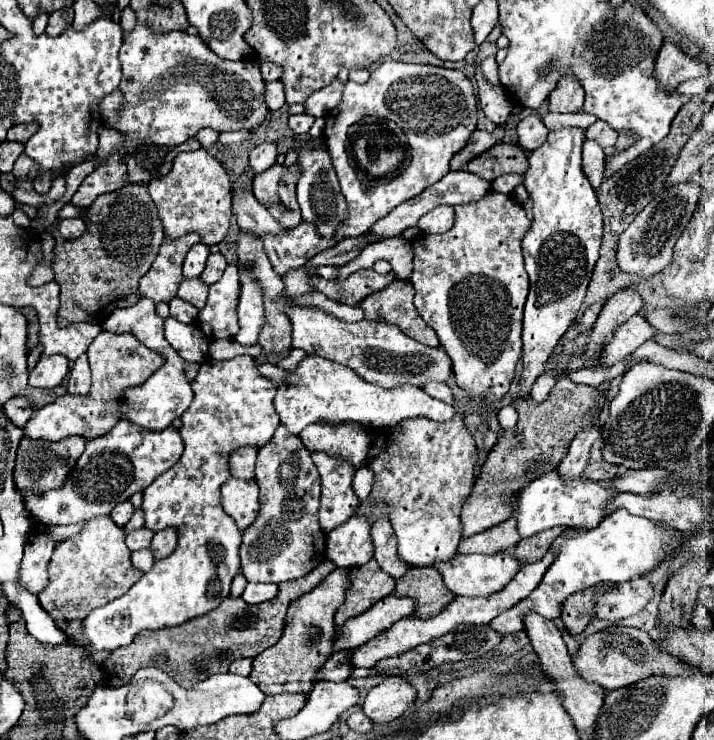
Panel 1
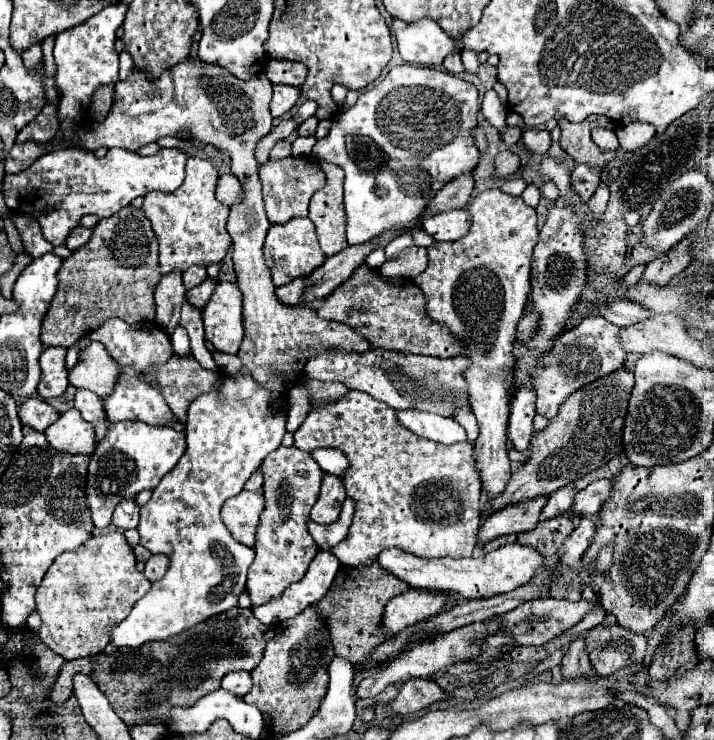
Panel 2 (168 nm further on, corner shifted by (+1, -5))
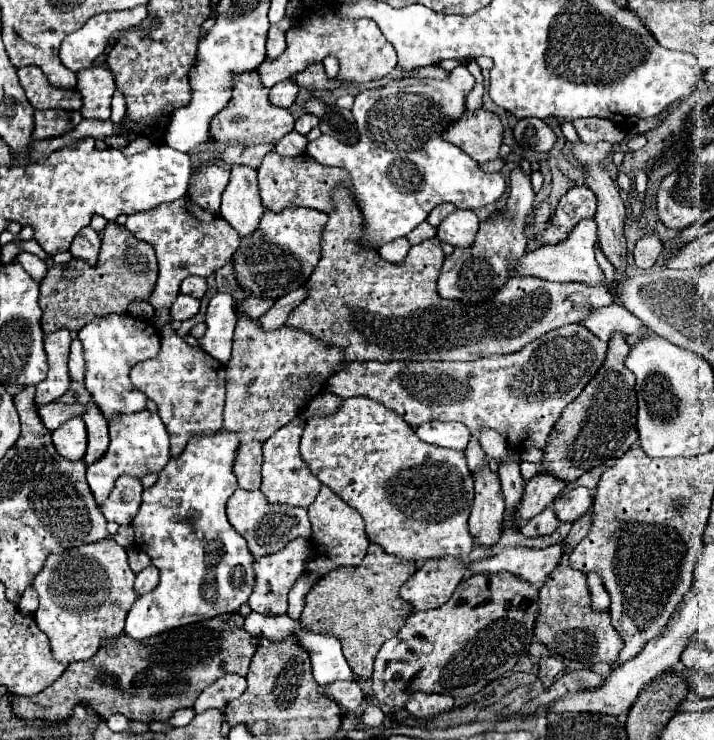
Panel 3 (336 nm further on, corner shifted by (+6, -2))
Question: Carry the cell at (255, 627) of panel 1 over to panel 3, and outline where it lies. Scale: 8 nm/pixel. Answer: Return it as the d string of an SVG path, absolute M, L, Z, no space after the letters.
M240 614L204 620L144 640L132 640L122 634L104 640L90 660L72 662L68 670L38 696L14 696L12 712L28 724L36 720L64 722L72 716L74 706L86 704L102 718L120 712L128 720L166 722L176 710L194 706L200 692L224 674L246 676L254 652L256 640L244 630L244 618Z

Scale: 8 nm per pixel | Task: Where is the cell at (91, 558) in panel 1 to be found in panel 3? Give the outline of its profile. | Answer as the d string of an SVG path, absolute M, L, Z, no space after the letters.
M112 538L84 544L56 556L50 554L42 572L34 578L34 588L40 596L36 622L50 638L52 654L62 664L88 660L96 654L104 640L124 632L124 620L136 600L134 572L128 566L128 556Z

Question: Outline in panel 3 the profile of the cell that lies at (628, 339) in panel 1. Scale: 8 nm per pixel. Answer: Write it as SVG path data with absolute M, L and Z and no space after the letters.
M568 324L548 334L540 336L538 340L524 346L520 352L506 354L506 356L488 356L474 362L352 362L344 370L336 372L328 380L328 390L342 396L364 396L384 404L388 410L396 412L408 426L416 428L420 424L432 420L456 420L462 422L470 430L470 442L464 450L468 458L470 472L476 472L480 464L486 462L486 454L480 448L476 434L484 428L496 430L504 436L506 444L512 450L524 450L528 446L546 448L548 436L560 418L562 410L584 390L584 386L594 378L598 368L606 358L608 344L598 340L590 330L582 324Z

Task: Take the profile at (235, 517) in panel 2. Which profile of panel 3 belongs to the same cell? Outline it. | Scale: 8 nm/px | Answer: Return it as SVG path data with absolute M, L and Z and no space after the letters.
M236 490L226 506L228 520L238 534L242 534L248 542L254 558L268 556L272 552L282 550L294 538L310 538L310 520L306 508L294 508L288 504L270 504L260 490Z

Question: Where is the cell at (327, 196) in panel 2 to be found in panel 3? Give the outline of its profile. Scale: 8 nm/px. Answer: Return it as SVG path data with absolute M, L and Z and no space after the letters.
M342 186L334 190L334 212L328 214L328 224L322 236L322 260L306 282L308 294L300 306L296 306L288 320L288 328L304 330L316 340L338 346L344 356L336 372L348 362L392 362L392 360L478 360L494 354L512 354L522 350L528 342L538 336L580 322L588 316L590 310L612 304L612 294L604 284L588 286L576 282L548 282L538 278L520 278L512 276L504 282L504 288L496 292L484 304L464 304L460 300L444 300L436 292L436 280L440 274L440 264L444 262L444 252L440 240L434 236L410 248L404 264L388 264L382 260L378 250L364 248L364 216L358 206L352 202L350 192Z

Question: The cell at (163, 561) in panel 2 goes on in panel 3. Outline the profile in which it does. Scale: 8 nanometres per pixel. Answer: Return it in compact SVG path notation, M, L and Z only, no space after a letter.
M148 566L140 574L136 574L134 590L138 594L146 594L146 592L152 592L156 588L156 584L158 584L158 570L154 566Z

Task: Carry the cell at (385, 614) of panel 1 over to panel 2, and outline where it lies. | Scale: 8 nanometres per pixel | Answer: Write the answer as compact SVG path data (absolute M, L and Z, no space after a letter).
M407 589L405 593L393 597L381 617L381 629L389 633L399 633L405 627L425 621L431 615L441 613L445 605L445 593L431 593L421 589Z

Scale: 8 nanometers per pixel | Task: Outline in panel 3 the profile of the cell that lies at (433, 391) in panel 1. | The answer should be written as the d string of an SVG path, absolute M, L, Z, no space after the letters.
M484 430L480 432L480 444L484 448L484 452L488 454L488 458L496 460L498 464L504 464L504 460L508 460L508 446L506 446L506 440L494 432L494 430Z

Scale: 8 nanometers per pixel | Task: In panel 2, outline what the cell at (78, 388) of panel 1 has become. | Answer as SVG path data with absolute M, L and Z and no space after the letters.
M77 389L75 393L75 407L81 411L81 415L95 425L95 433L97 433L97 441L103 439L105 431L107 431L107 419L105 419L105 409L103 409L103 401L87 389Z

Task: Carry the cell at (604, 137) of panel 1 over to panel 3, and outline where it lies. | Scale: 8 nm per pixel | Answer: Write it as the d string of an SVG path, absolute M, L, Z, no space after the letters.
M580 118L580 120L572 120L572 126L576 128L578 136L586 144L594 144L594 142L600 142L600 140L606 140L606 142L616 144L616 142L622 142L624 136L626 136L624 130L620 130L610 120L602 120L602 118Z

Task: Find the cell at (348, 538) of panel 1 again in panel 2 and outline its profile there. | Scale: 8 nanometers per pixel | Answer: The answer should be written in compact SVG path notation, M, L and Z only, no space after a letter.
M349 391L343 399L339 399L337 403L331 403L331 405L325 405L325 407L319 407L315 411L311 411L311 415L307 415L307 419L303 421L303 425L295 431L295 445L303 451L313 451L317 447L337 447L341 449L349 461L351 461L351 467L347 469L347 473L341 477L343 483L345 483L345 489L347 489L347 495L351 499L355 499L355 517L353 517L353 523L349 527L349 533L347 537L337 545L333 547L333 555L339 559L341 565L345 567L358 567L368 566L378 557L387 547L399 547L401 551L407 551L411 555L417 555L417 557L469 557L475 549L475 535L477 535L477 529L481 525L481 481L479 481L479 471L475 467L475 449L473 449L473 443L465 441L465 443L455 443L455 445L443 445L443 443L435 443L435 441L429 441L425 437L419 437L415 433L411 433L409 429L401 427L397 423L397 419L393 417L393 409L381 401L375 401L373 397L361 393L361 391Z

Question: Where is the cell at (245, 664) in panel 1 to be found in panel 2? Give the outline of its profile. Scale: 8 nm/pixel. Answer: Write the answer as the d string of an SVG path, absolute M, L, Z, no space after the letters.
M233 671L231 675L225 675L221 687L225 687L227 691L243 697L251 689L251 673L247 673L247 671Z

